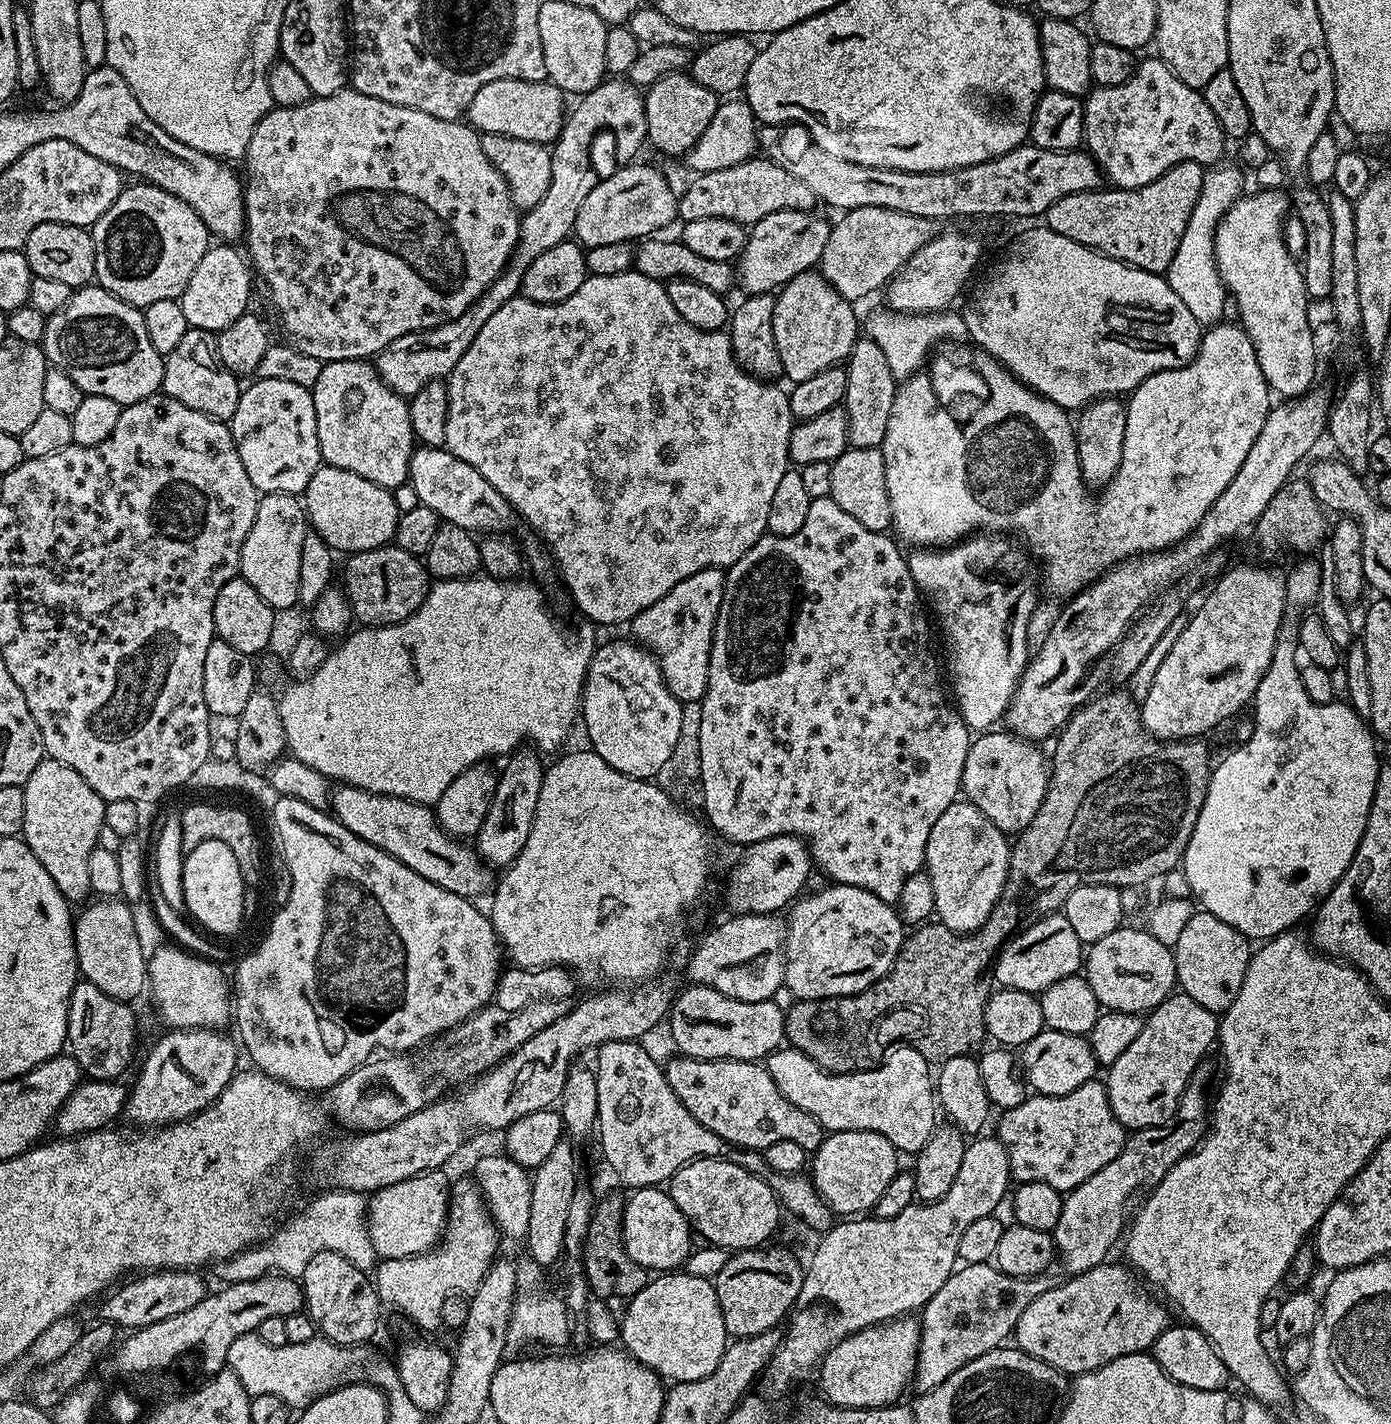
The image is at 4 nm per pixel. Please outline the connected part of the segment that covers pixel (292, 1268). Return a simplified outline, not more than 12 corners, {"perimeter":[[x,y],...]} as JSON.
{"perimeter":[[321,1192],[260,1243],[219,1261],[230,1285],[303,1277],[323,1252],[378,1257],[369,1197]]}

